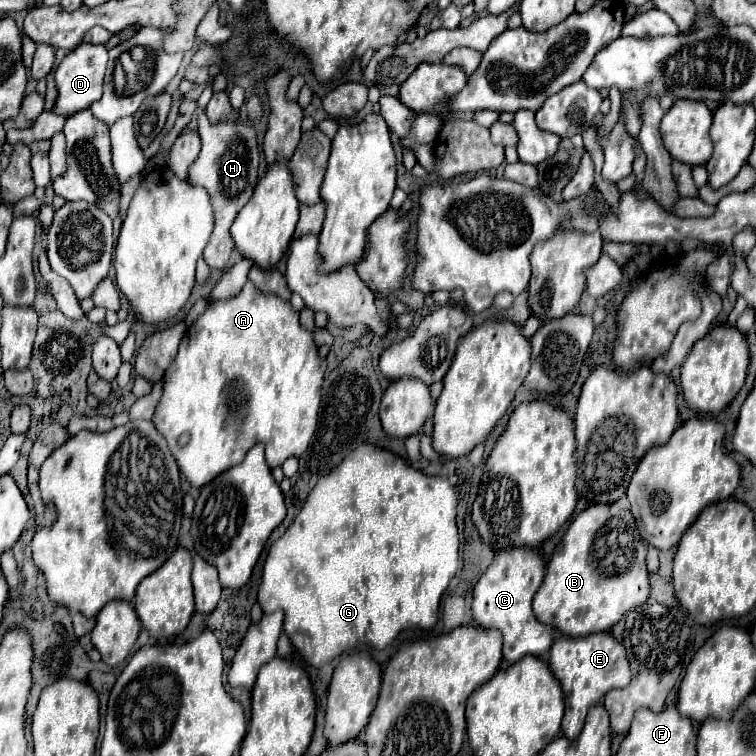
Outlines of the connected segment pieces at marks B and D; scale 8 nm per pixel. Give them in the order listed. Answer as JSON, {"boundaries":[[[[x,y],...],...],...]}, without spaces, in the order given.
{"boundaries":[[[[617,502],[585,508],[569,524],[551,554],[543,584],[533,598],[535,616],[565,636],[611,630],[627,612],[645,604],[649,596],[645,556],[647,546],[637,532],[629,508]]],[[[79,44],[73,52],[69,52],[63,62],[55,70],[55,86],[57,86],[57,100],[53,106],[55,114],[75,114],[79,110],[89,108],[99,96],[103,94],[103,76],[107,66],[107,48],[103,44]]]]}

